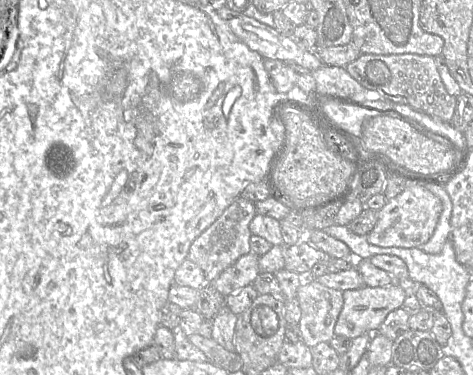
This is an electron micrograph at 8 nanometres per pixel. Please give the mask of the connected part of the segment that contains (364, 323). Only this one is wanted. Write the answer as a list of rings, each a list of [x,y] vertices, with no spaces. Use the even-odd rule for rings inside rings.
[[[397,283],[342,292],[343,307],[335,324],[334,333],[350,340],[377,333],[387,315],[403,307],[406,291]]]

